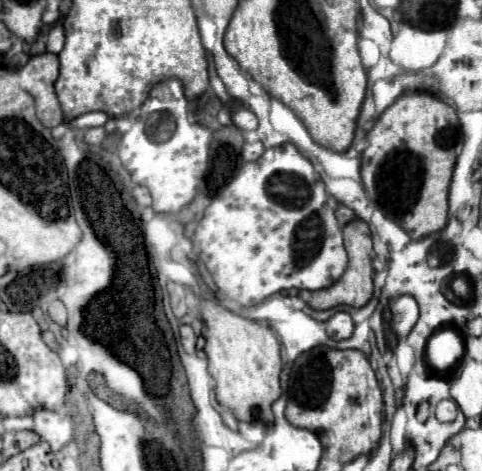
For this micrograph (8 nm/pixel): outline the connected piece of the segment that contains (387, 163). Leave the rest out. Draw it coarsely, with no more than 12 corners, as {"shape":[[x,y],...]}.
{"shape":[[403,93],[367,131],[361,181],[411,239],[441,231],[457,111]]}

